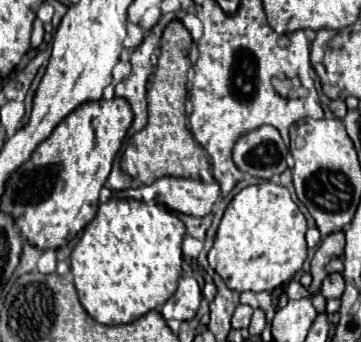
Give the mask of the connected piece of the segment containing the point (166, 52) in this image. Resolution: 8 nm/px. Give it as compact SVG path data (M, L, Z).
M179 20L169 22L167 28L163 30L159 64L147 88L149 122L141 132L137 132L129 140L129 146L121 156L121 170L141 184L153 184L157 178L163 176L181 176L210 183L215 181L205 150L195 142L193 134L187 130L185 100L187 100L187 74L191 68L187 52L191 50L191 44L193 44L191 34Z

